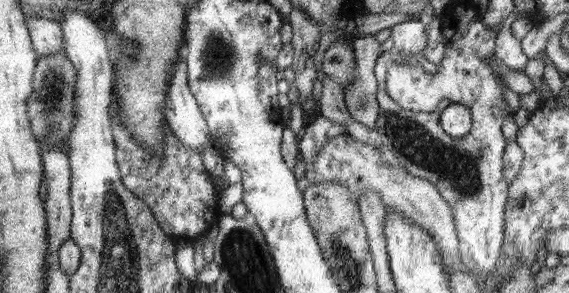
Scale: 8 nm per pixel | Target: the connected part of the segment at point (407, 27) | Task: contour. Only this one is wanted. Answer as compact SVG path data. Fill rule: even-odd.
M410 21L395 24L392 28L391 38L394 47L404 53L405 58L417 55L428 46L428 34L425 25L420 21Z

